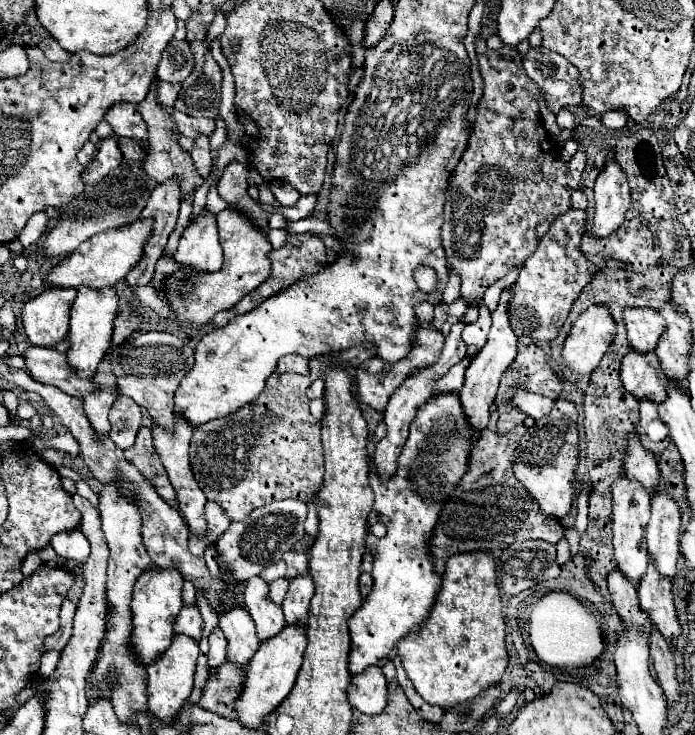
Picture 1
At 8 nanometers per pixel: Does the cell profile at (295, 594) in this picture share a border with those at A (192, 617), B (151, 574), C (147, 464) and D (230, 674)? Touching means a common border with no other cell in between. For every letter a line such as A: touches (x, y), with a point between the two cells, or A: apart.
A: apart
B: apart
C: apart
D: apart

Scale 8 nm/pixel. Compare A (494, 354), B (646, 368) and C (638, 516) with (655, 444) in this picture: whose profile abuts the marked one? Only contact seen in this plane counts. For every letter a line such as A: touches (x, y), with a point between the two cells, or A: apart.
A: apart
B: touches (649, 398)
C: apart

